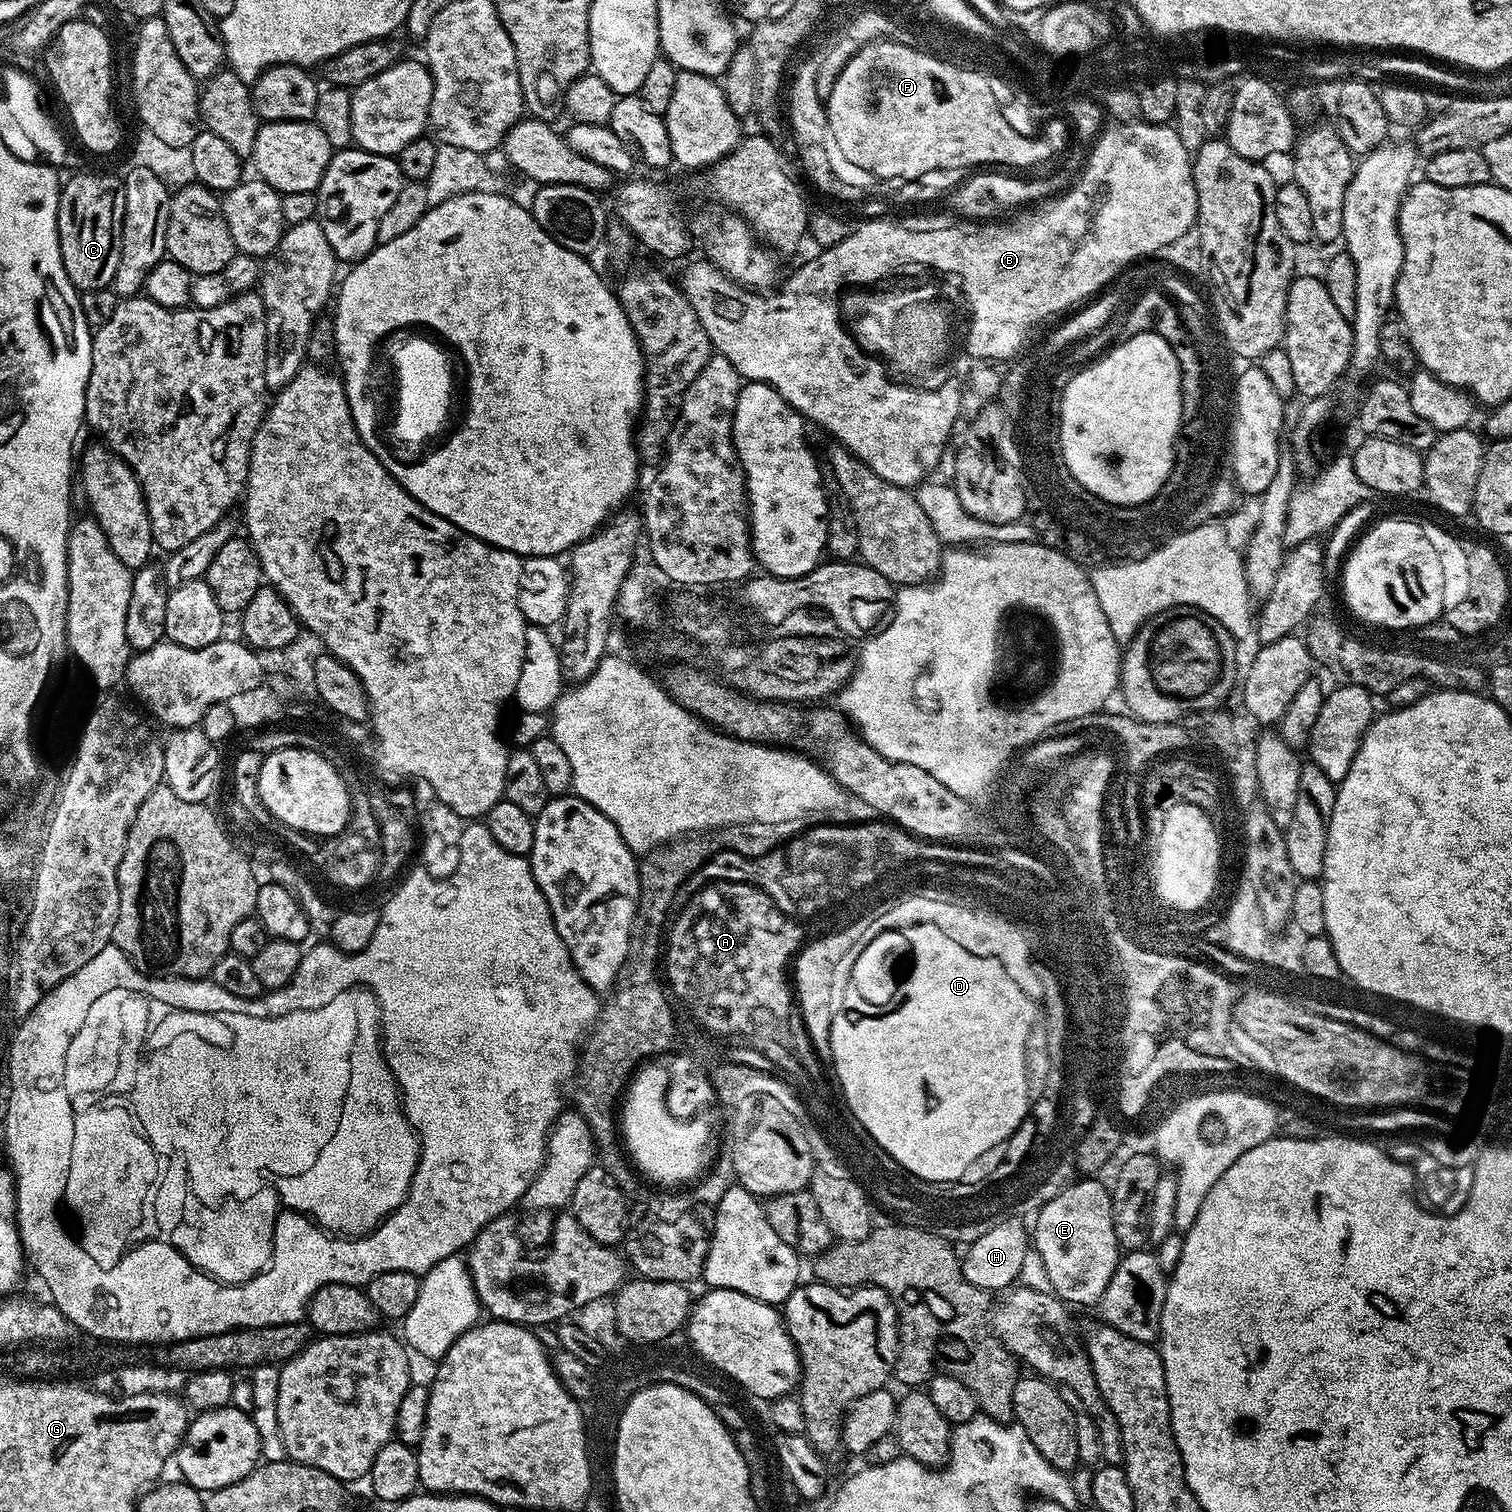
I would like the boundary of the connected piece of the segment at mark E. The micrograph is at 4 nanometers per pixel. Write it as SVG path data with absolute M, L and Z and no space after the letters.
M1083 1178L1070 1185L1047 1202L1038 1211L1037 1224L1030 1232L1030 1244L1041 1255L1046 1268L1050 1286L1055 1295L1066 1298L1069 1305L1099 1305L1102 1294L1106 1294L1106 1286L1110 1286L1110 1278L1114 1278L1114 1270L1120 1265L1122 1249L1114 1234L1114 1218L1112 1217L1112 1193L1104 1195L1103 1185L1096 1178Z

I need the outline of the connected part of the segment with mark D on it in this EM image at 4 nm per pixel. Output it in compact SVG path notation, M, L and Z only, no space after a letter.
M912 925L906 928L904 934L906 950L902 952L902 964L896 968L892 964L890 976L896 978L896 984L854 984L848 982L844 987L844 997L838 1006L838 1010L832 1019L830 1026L830 1050L832 1051L832 1068L836 1072L835 1083L843 1095L843 1100L853 1111L862 1126L870 1134L874 1142L894 1162L901 1164L906 1171L923 1180L930 1182L942 1182L943 1184L955 1184L965 1179L968 1167L979 1156L987 1154L991 1148L999 1149L1007 1141L1011 1141L1012 1135L1019 1129L1023 1120L1030 1116L1030 1099L1028 1100L1028 1084L1030 1077L1023 1072L1023 1060L1021 1059L1021 1044L1033 1024L1036 1015L1034 1007L1026 998L1025 989L1010 978L1007 968L1003 968L1000 962L993 958L980 958L977 955L964 952L964 948L956 948L948 936L940 936L936 928L920 928Z

